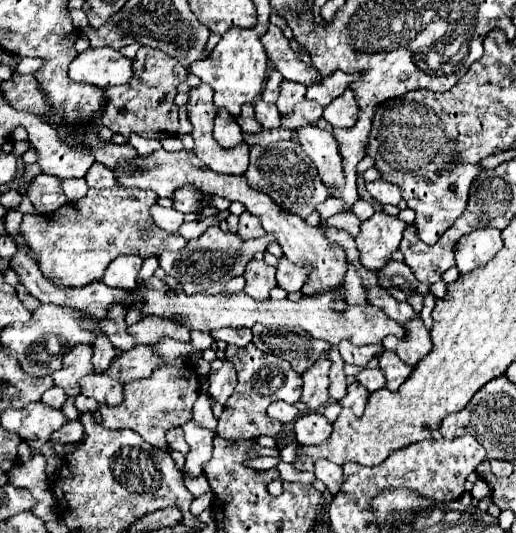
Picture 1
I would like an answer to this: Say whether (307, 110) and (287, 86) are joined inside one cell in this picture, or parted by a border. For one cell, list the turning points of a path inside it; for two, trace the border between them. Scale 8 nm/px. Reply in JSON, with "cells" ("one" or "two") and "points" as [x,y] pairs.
{"cells":"two","points":[[283,116],[292,114],[294,107],[300,101],[303,101],[305,98]]}

